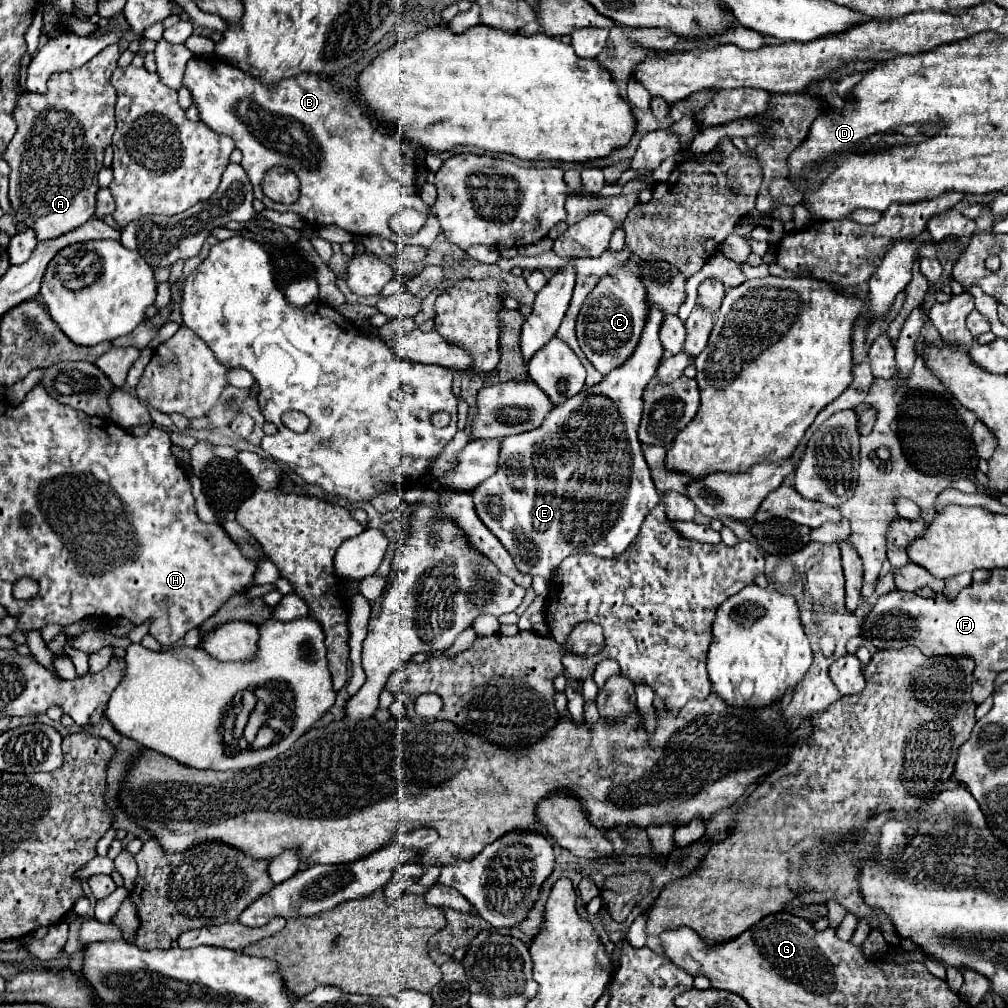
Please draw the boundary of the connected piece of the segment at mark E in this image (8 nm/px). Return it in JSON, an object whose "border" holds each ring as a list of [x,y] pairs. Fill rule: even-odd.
{"border":[[[650,308],[640,344],[628,362],[606,374],[600,384],[584,388],[580,394],[556,406],[540,428],[504,438],[498,472],[472,490],[480,520],[512,554],[514,564],[522,574],[550,580],[560,562],[572,554],[594,554],[604,560],[618,558],[632,544],[650,510],[660,502],[660,494],[656,492],[638,440],[638,426],[644,408],[642,392],[654,376],[664,352],[658,340],[662,320],[664,312]]]}

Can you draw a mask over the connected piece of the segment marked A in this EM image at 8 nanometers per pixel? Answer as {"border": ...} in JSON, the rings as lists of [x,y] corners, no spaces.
{"border":[[[118,44],[106,46],[82,68],[52,74],[52,78],[48,80],[48,90],[44,94],[26,92],[18,100],[18,106],[14,110],[18,132],[8,144],[4,160],[10,164],[10,202],[16,210],[16,218],[18,222],[34,228],[38,240],[62,236],[88,222],[96,212],[96,192],[100,190],[96,176],[102,170],[104,148],[112,142],[112,134],[116,130],[116,90],[110,84],[110,76],[116,68],[118,56]]]}

